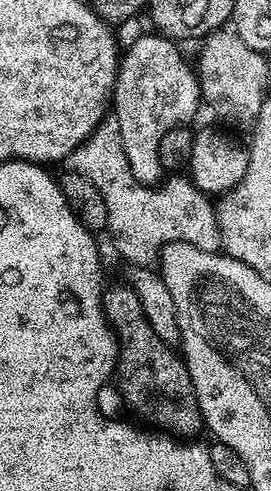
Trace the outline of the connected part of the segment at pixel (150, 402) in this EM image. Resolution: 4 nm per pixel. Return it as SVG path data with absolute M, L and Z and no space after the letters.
M128 285L107 286L102 293L102 308L118 339L116 383L118 379L118 391L123 401L143 419L143 424L159 432L183 441L197 436L194 434L203 430L204 420L186 360L159 337L156 329L152 329L140 305L140 297L136 297Z

